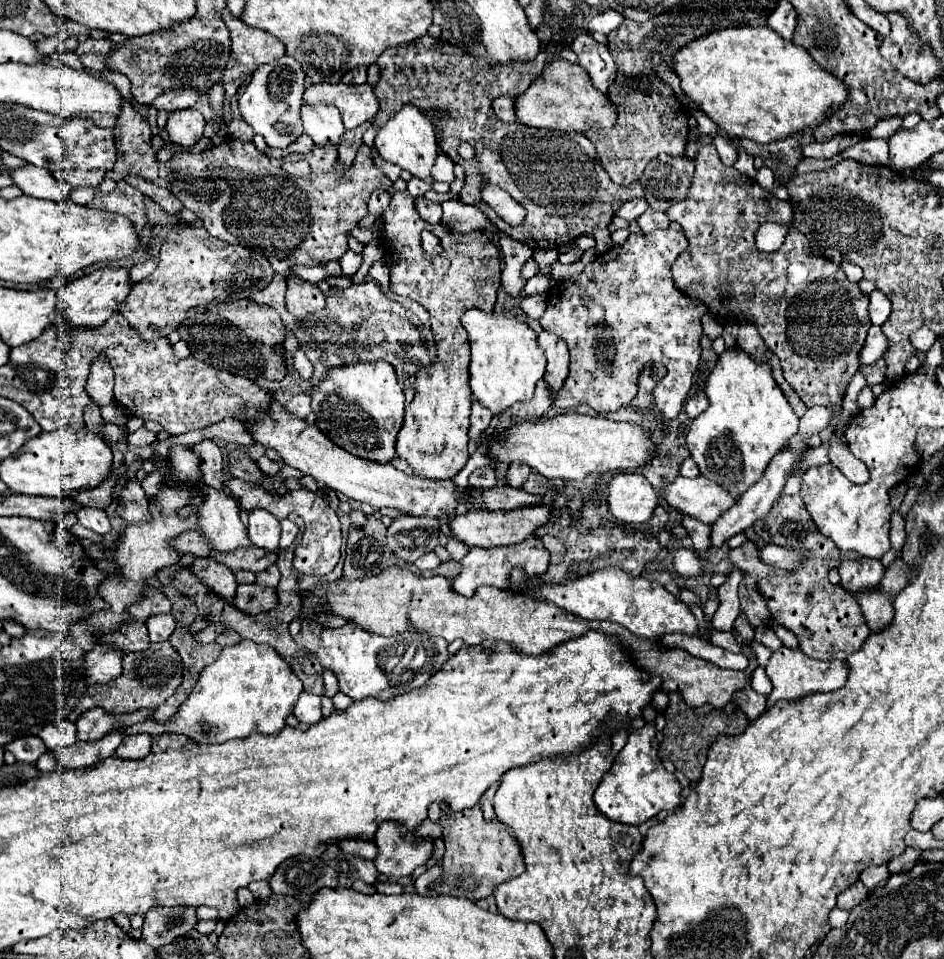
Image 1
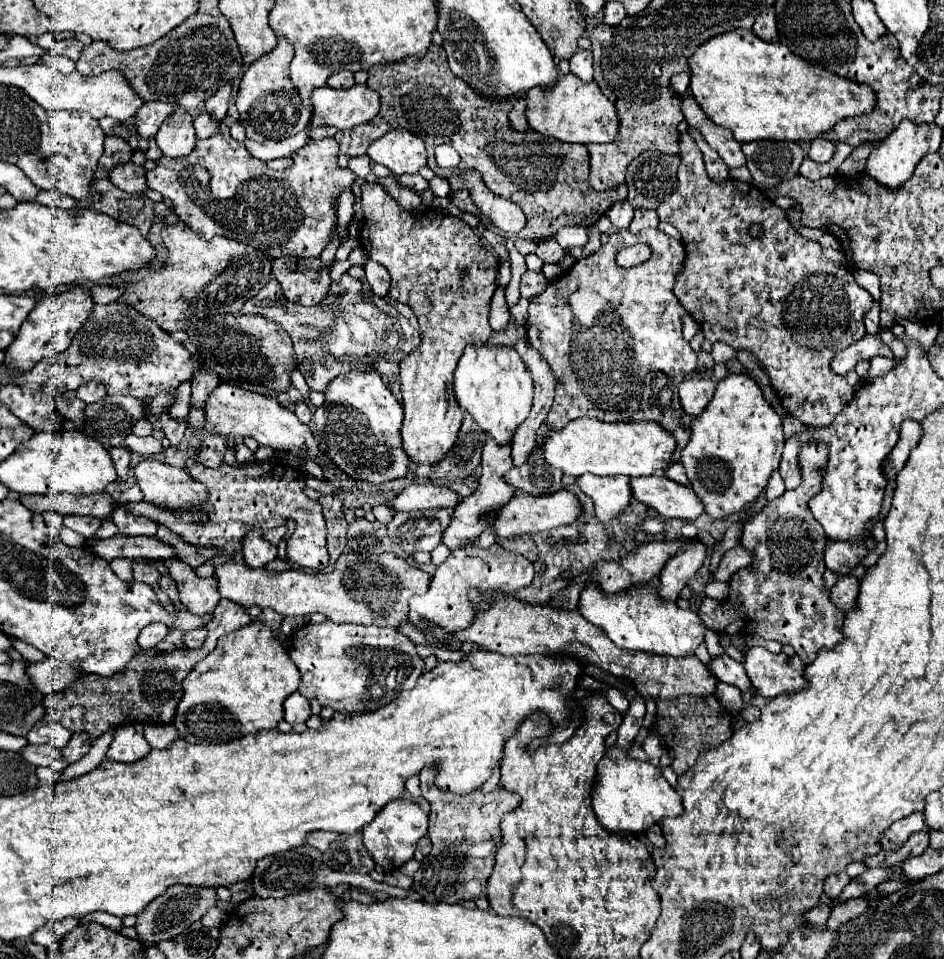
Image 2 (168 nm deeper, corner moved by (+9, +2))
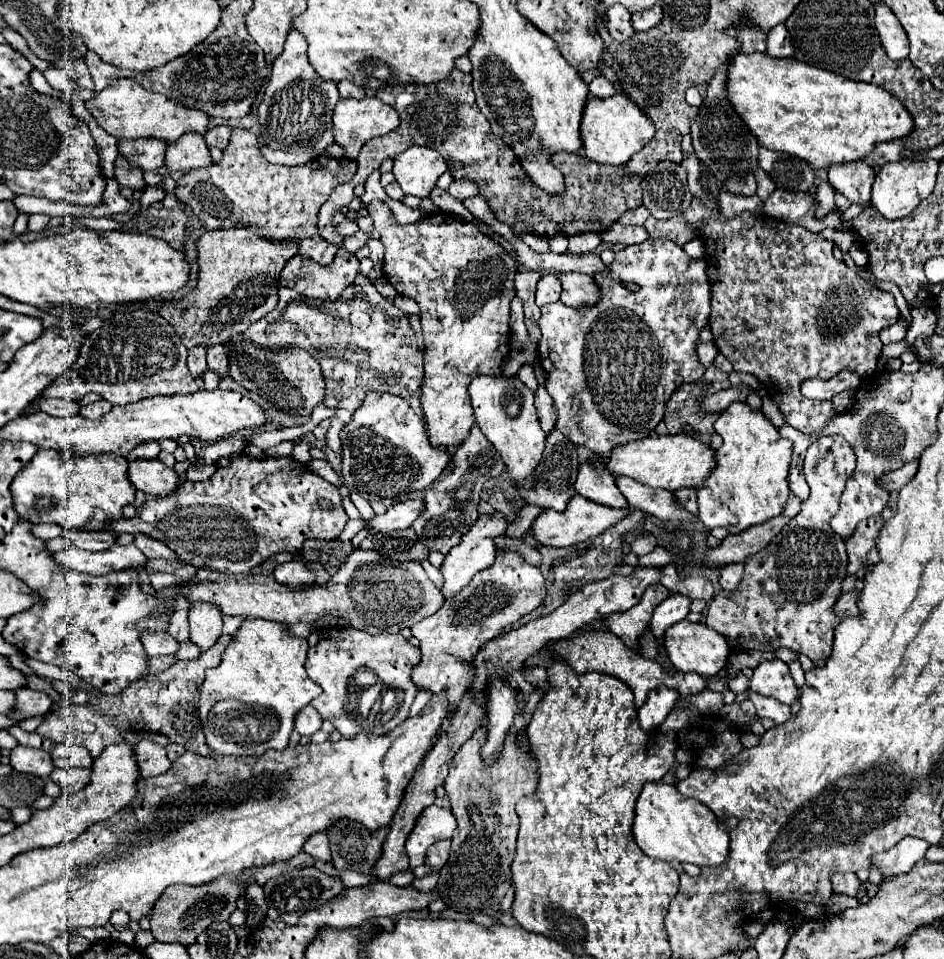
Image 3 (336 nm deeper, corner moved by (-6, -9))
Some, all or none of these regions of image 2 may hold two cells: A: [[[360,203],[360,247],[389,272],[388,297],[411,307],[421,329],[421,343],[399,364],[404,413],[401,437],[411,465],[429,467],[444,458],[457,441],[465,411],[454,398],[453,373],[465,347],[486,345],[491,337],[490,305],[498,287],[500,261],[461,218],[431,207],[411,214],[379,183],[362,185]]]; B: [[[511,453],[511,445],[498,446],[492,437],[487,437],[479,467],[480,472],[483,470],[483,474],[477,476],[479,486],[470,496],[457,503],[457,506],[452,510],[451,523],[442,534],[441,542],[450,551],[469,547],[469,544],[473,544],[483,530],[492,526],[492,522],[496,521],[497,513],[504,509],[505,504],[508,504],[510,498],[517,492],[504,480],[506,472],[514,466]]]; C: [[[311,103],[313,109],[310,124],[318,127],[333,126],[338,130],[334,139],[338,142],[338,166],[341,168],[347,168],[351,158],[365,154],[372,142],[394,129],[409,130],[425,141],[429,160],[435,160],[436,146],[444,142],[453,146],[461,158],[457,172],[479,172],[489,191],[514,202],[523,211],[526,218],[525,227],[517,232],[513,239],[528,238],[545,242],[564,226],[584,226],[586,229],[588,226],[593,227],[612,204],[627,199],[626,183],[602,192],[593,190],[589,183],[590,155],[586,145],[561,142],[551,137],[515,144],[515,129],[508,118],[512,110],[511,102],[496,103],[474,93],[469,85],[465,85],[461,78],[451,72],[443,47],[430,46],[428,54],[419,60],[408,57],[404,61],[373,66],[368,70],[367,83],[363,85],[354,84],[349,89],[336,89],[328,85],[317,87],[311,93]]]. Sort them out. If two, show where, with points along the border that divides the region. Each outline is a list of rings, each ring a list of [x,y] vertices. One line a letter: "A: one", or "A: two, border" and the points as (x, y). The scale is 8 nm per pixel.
A: one
B: one
C: two, border (365, 84), (374, 89), (378, 94), (380, 101), (379, 112), (365, 123), (338, 131)

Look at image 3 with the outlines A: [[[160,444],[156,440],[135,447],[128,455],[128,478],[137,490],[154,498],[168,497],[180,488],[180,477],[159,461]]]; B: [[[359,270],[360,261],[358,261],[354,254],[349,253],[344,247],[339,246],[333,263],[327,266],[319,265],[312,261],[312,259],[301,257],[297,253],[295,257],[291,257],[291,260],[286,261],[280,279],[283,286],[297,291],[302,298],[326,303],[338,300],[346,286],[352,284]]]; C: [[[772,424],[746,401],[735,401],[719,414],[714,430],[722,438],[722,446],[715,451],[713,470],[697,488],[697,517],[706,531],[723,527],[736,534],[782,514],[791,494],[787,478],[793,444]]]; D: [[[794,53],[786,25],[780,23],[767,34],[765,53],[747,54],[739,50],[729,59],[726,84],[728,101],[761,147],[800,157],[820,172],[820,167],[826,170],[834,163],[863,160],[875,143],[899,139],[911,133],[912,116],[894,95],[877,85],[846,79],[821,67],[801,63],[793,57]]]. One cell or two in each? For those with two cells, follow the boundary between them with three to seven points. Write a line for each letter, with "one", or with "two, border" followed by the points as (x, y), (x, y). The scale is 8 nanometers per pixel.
A: two, border (157, 458), (136, 458), (129, 462)
B: one
C: one
D: two, border (765, 53), (779, 58), (792, 56)

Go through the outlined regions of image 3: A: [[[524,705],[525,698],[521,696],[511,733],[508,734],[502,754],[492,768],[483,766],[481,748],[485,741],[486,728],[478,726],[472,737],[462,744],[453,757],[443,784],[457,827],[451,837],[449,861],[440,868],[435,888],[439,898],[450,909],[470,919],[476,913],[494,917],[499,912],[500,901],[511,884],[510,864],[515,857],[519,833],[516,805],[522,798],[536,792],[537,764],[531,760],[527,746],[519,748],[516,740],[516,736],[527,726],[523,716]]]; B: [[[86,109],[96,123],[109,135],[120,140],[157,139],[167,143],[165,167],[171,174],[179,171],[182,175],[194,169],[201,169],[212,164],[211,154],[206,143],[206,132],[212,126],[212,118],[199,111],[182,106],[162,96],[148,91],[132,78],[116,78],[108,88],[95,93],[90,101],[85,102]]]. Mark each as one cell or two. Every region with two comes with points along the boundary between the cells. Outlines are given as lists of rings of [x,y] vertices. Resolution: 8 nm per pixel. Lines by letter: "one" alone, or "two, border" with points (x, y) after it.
A: one
B: two, border (203, 135), (197, 131), (188, 131), (167, 144)

